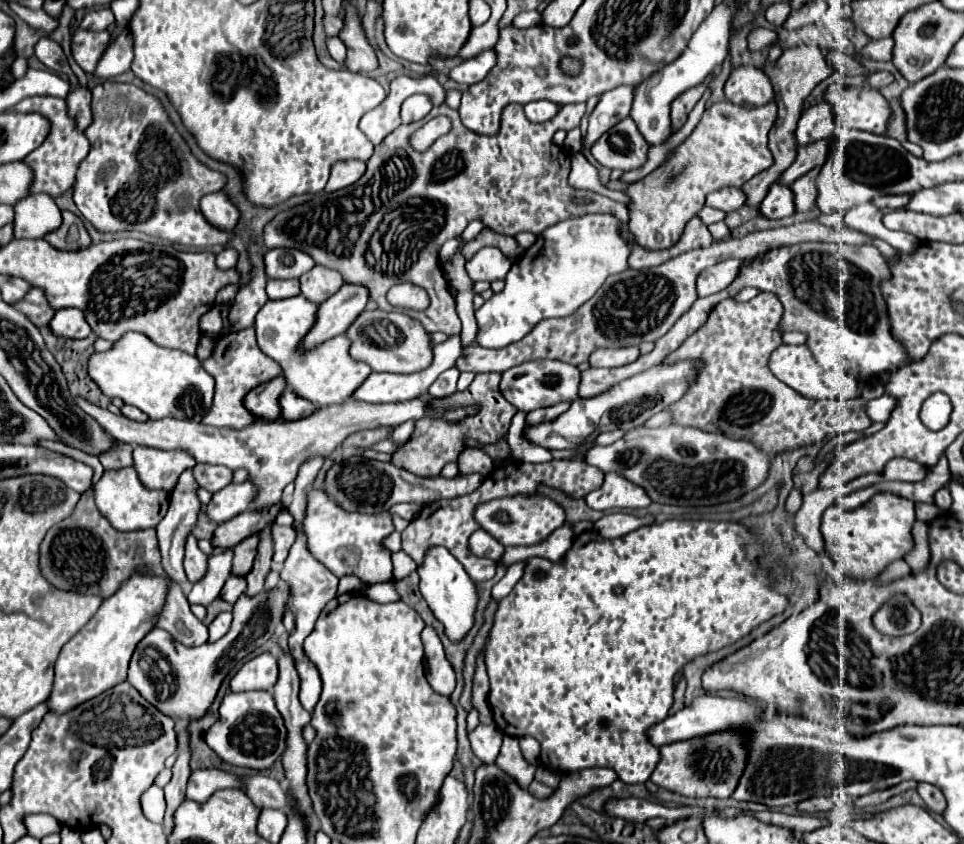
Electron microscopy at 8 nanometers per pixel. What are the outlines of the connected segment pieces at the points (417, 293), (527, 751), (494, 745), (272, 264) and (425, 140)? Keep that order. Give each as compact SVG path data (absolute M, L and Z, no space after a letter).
M401 282L395 284L389 294L387 300L395 306L395 308L409 308L409 310L425 310L429 306L429 296L423 288L411 284L411 282Z
M531 736L521 738L521 748L523 748L523 756L527 762L531 764L539 764L539 742Z
M477 726L475 730L469 732L471 748L483 764L495 764L495 758L501 748L501 738L503 738L503 732L491 726Z
M289 248L267 250L263 262L265 262L265 274L269 278L293 278L293 276L299 278L315 266L309 254Z
M433 118L427 124L423 124L413 136L411 136L411 148L417 152L427 150L437 138L451 132L451 120L449 118Z

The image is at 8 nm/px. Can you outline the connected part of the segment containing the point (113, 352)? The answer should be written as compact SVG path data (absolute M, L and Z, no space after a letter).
M125 334L109 352L95 352L89 358L89 376L109 398L121 398L143 410L151 420L179 418L201 422L213 404L213 376L203 364L185 352L153 344L145 334Z

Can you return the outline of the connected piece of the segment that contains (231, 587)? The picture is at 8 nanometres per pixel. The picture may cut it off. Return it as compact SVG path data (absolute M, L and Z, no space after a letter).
M229 576L229 580L225 582L225 586L221 590L221 598L227 600L229 604L235 604L237 598L245 592L245 588L247 588L245 576Z

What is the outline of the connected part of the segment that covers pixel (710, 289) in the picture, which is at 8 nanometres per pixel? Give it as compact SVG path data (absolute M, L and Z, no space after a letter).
M729 258L713 264L711 268L705 268L697 278L697 294L703 298L725 290L737 278L739 268L741 268L741 260L737 258Z

